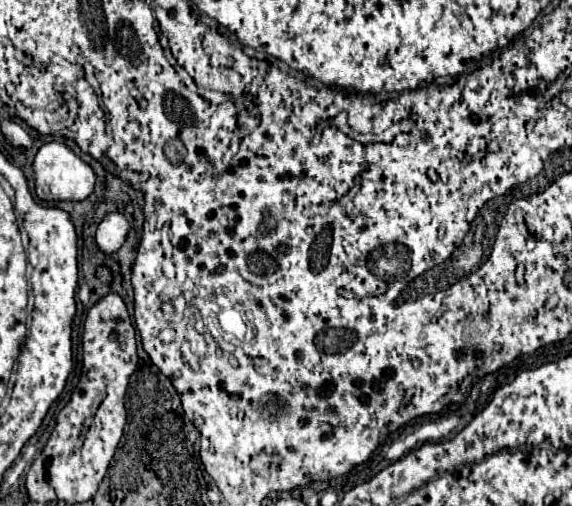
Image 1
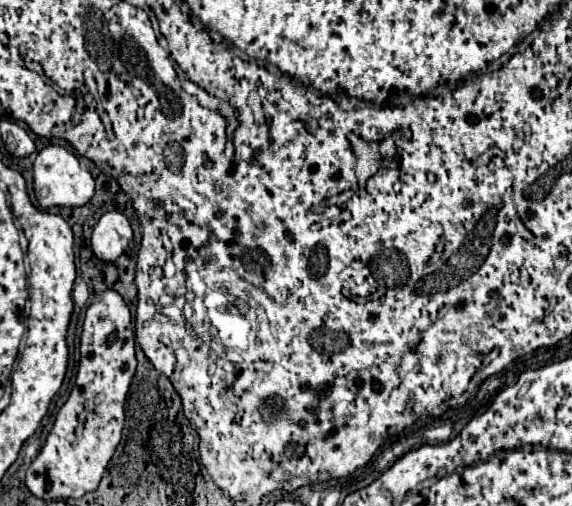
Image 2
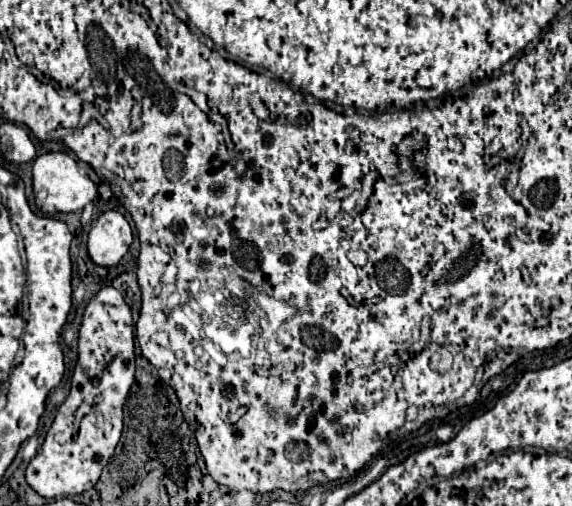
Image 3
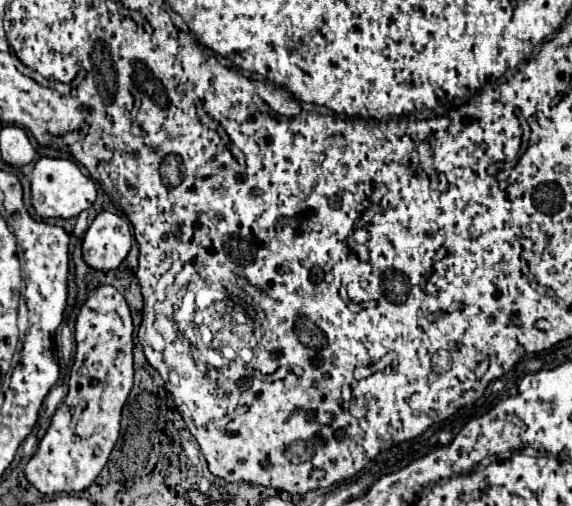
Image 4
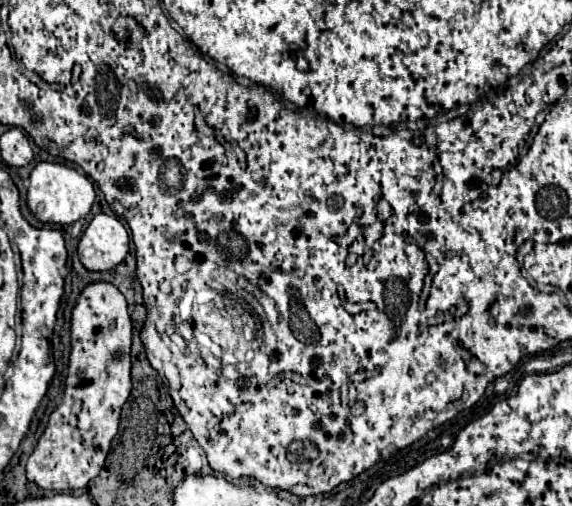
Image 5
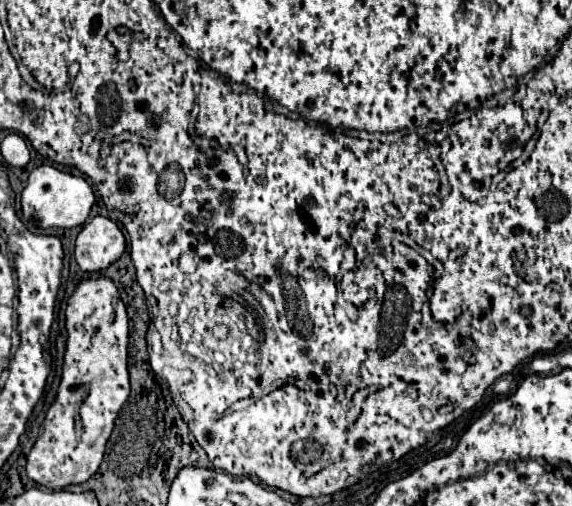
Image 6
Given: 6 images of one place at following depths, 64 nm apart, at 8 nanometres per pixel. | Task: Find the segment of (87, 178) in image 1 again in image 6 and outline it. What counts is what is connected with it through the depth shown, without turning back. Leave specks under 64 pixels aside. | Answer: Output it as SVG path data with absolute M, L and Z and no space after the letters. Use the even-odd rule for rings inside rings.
M42 164L30 172L28 184L22 192L22 212L26 218L38 222L40 228L74 228L86 222L94 204L94 190L82 176Z

